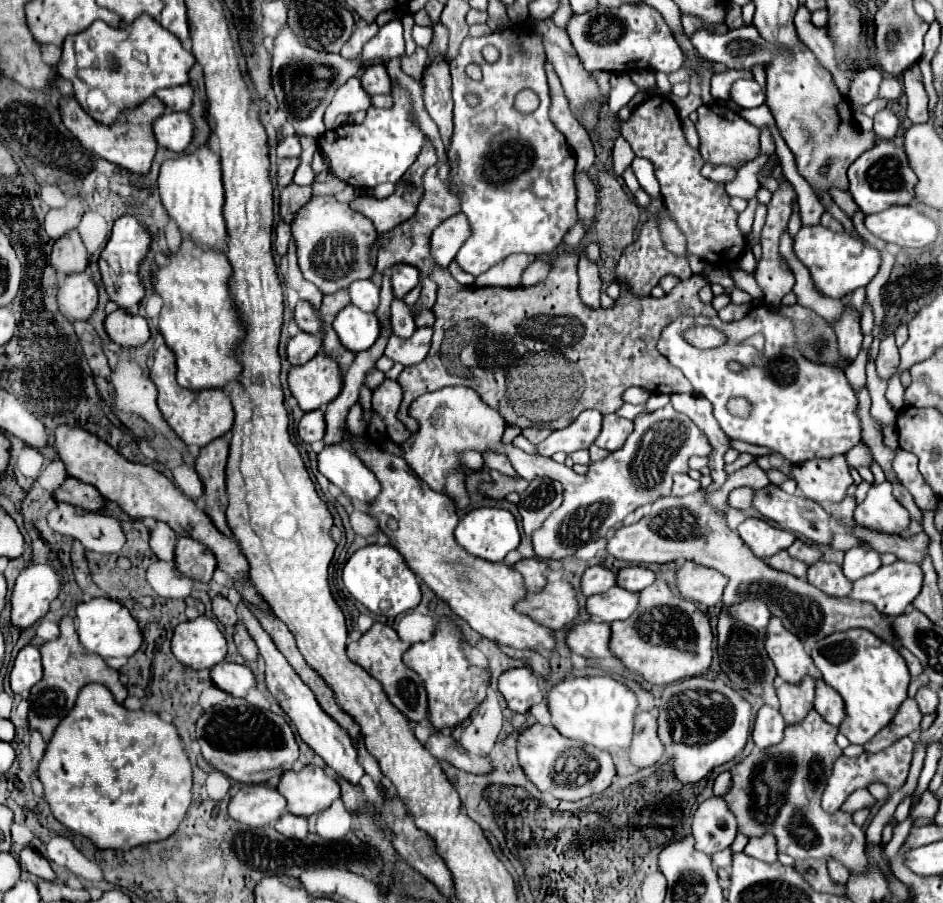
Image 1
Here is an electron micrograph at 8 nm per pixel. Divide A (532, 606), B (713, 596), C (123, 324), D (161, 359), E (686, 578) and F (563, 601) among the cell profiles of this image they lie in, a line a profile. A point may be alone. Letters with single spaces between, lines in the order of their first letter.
A F
B E
C
D

